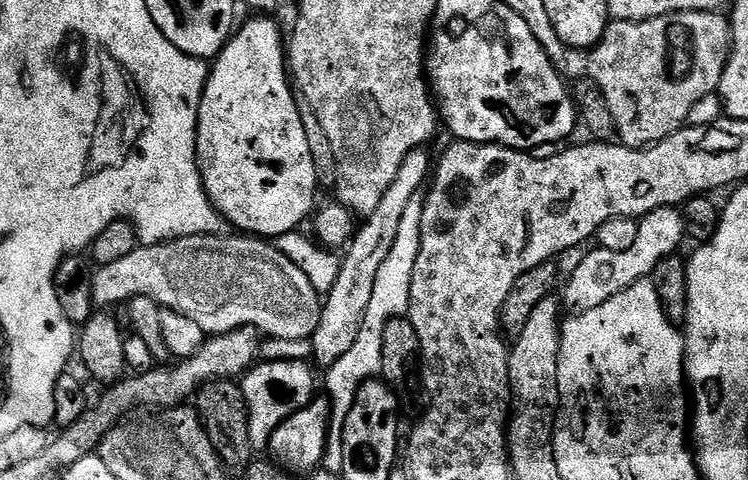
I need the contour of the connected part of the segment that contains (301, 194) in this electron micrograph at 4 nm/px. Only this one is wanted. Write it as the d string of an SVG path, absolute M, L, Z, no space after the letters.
M256 14L251 18L253 20L246 21L244 25L241 23L235 29L234 35L225 44L220 55L215 57L214 63L211 65L208 81L204 87L204 96L200 100L200 113L198 114L198 126L196 127L196 165L200 167L200 177L204 183L206 194L212 199L212 204L221 217L227 223L229 220L236 227L233 229L257 238L275 238L287 232L297 231L301 227L300 223L304 219L307 221L313 215L314 209L317 207L316 192L318 193L318 185L316 171L314 170L314 158L310 156L310 142L306 142L306 130L302 126L298 96L290 83L290 73L286 67L286 44L283 39L280 41L280 28L267 15Z

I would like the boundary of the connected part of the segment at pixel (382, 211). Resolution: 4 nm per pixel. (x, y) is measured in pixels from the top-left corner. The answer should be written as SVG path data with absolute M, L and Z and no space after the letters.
M427 147L415 148L406 154L394 182L390 182L390 188L386 194L382 194L378 206L374 206L371 214L355 229L355 235L343 249L344 261L336 272L336 281L328 297L327 294L323 297L321 321L311 336L315 363L320 363L324 370L331 369L332 364L338 362L338 358L342 358L350 346L354 346L358 330L362 330L362 318L366 318L366 306L370 306L370 294L374 291L374 281L378 279L378 269L382 267L382 262L386 262L386 254L390 254L394 247L394 238L398 234L398 225L402 222L406 206L410 198L421 195L433 171L434 160L428 157L428 151Z

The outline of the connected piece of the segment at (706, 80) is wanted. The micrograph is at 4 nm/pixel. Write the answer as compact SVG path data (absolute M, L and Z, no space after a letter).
M723 11L671 12L649 20L612 20L602 38L590 49L587 79L601 88L613 115L615 135L627 148L647 148L688 124L690 110L719 89L732 52L732 25Z

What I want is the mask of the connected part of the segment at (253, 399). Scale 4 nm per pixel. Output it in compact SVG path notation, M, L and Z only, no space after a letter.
M302 360L263 361L250 368L240 385L246 398L251 444L255 449L267 449L274 430L283 420L289 420L299 408L305 408L315 397L314 376Z

